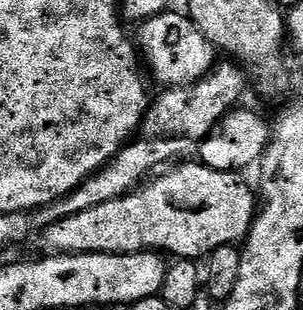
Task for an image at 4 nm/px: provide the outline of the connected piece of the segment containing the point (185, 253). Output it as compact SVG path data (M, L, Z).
M201 162L181 164L112 202L100 202L92 210L80 210L80 214L52 222L52 226L37 233L41 251L52 256L152 251L180 260L201 261L220 246L241 245L256 219L253 190L237 172L212 170Z

